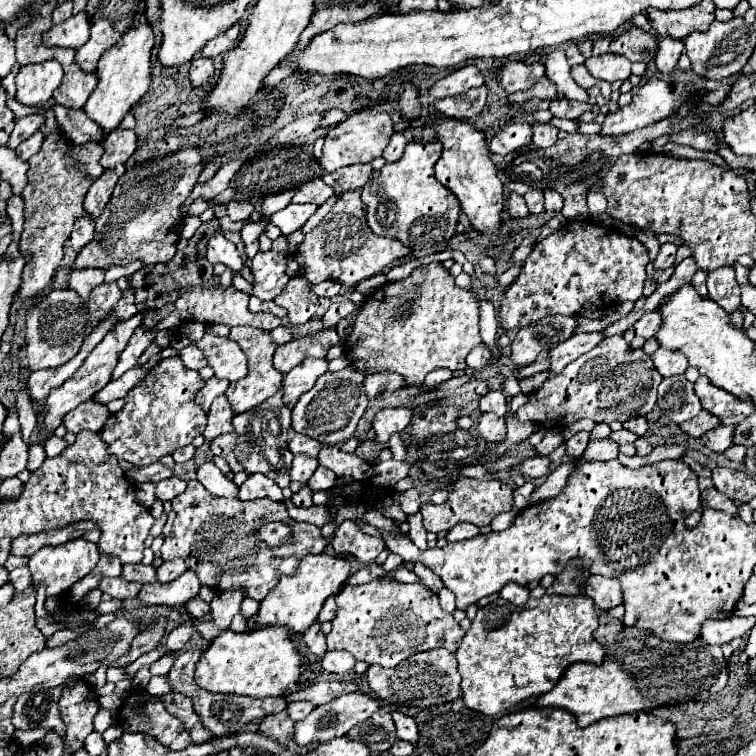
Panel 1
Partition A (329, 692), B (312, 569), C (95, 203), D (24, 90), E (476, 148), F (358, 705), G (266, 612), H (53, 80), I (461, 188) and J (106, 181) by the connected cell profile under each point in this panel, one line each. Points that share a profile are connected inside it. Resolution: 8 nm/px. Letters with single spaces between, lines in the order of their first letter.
A
B G
C J
D H
E I
F

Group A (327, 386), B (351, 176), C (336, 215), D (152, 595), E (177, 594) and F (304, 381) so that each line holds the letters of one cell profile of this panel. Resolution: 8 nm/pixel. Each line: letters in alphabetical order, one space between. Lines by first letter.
A
B
C
D E
F

